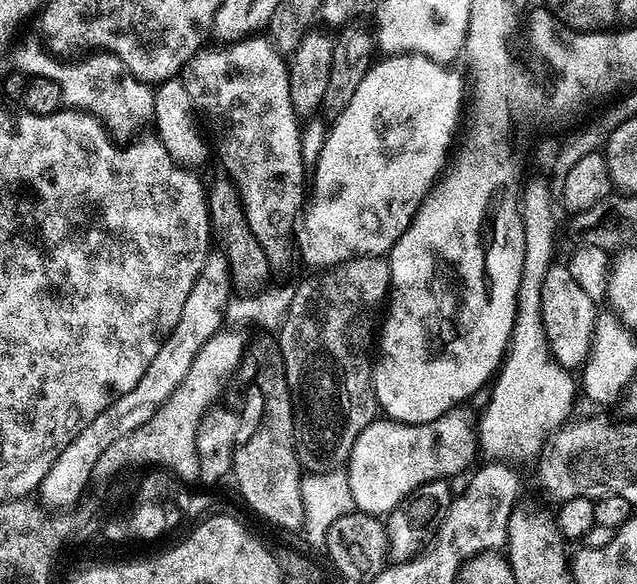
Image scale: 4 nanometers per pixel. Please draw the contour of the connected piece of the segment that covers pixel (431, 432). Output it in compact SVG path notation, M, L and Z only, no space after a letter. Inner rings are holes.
M463 410L449 411L428 424L398 424L395 420L377 418L357 434L345 475L355 508L368 516L383 518L386 512L398 509L423 484L468 471L476 463L475 456L477 432Z

